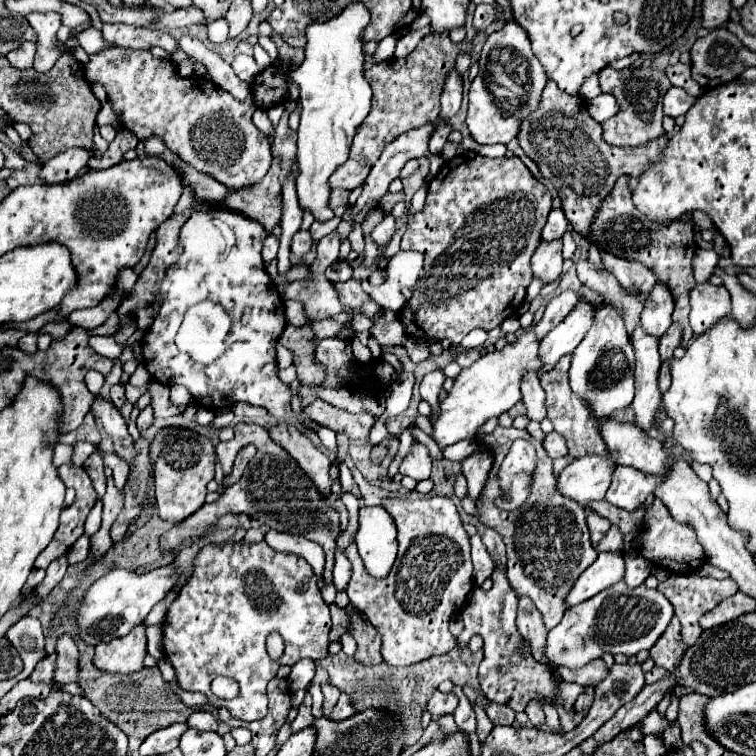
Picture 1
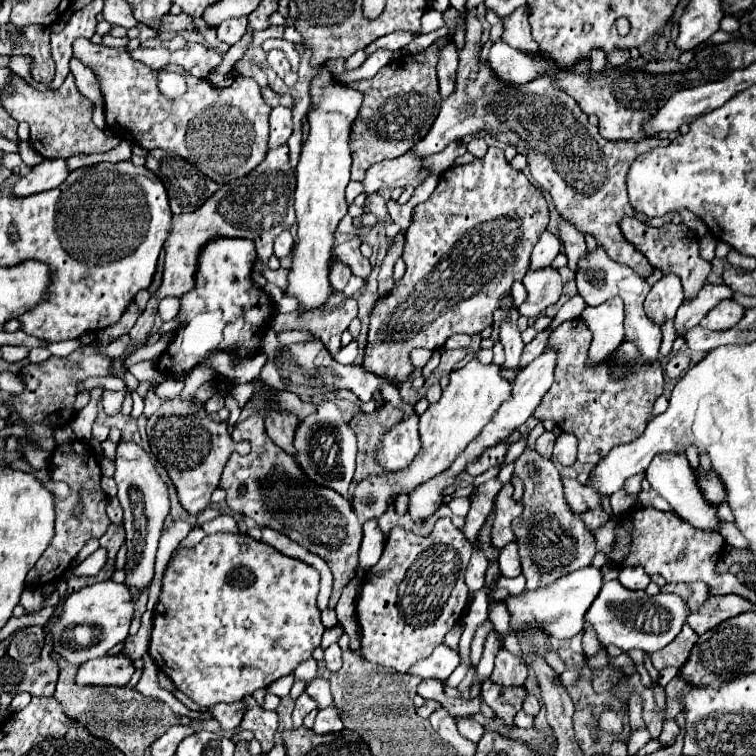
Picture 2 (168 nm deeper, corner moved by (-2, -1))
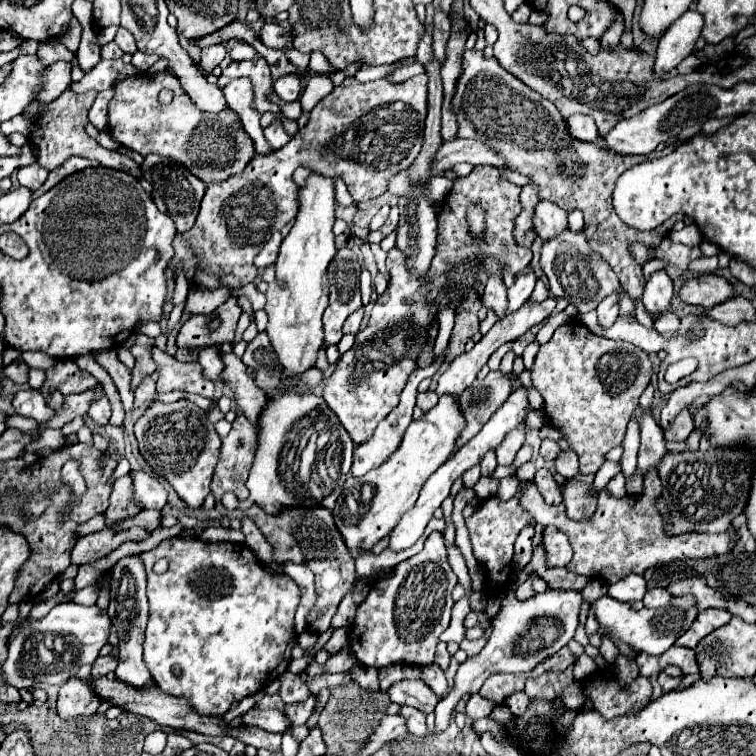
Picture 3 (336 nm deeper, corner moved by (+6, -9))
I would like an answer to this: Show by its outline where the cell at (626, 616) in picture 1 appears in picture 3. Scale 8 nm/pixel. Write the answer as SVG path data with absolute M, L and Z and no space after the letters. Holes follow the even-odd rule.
M603 595L591 603L591 611L595 613L595 619L601 629L605 629L605 635L611 637L613 641L623 641L629 647L633 647L637 653L647 653L647 655L663 655L675 641L681 637L691 623L697 617L697 607L691 597L675 597L671 605L659 607L659 609L639 609L635 611L629 603L619 603L609 595Z

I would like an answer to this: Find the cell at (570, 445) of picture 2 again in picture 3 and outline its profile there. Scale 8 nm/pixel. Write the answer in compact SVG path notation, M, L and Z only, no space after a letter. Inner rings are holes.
M567 449L567 451L559 451L559 455L553 461L555 471L561 473L565 479L573 479L579 473L579 461L577 461L577 453Z

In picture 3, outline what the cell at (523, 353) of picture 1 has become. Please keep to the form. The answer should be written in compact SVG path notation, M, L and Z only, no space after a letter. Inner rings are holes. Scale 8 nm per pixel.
M441 395L433 409L411 421L399 449L379 469L373 469L363 477L349 477L345 481L343 493L339 495L339 501L331 513L351 551L371 549L379 539L393 531L393 527L399 523L399 517L403 517L403 513L415 505L429 475L435 473L435 469L455 451L455 443L465 423L467 421L463 417L459 399L453 395ZM363 487L371 487L371 499L367 501L361 501Z

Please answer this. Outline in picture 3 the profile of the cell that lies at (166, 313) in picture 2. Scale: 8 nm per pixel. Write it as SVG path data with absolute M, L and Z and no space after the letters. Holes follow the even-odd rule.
M179 275L179 277L177 277L177 285L175 285L175 293L173 293L171 303L173 303L173 305L181 305L181 303L185 303L185 299L187 299L187 291L189 291L189 285L187 285L185 277Z

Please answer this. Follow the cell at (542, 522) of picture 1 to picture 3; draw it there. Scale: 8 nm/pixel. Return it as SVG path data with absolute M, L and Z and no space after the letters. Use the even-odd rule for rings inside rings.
M553 525L543 529L543 543L541 545L545 549L545 563L549 569L565 567L573 557L573 549L569 545L567 535L561 533L559 529L555 529Z

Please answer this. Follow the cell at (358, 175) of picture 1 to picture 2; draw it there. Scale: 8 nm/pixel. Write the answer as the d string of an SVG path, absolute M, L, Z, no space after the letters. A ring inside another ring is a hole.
M405 153L397 159L387 159L381 161L377 165L373 165L367 175L365 175L365 193L377 193L383 187L389 189L397 189L401 187L401 203L407 203L415 191L417 185L421 185L425 181L425 177L421 177L421 171L427 169L423 165L425 157L419 157L415 153Z

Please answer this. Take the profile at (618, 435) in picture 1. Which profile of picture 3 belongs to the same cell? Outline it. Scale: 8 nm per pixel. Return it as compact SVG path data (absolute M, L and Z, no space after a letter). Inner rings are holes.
M635 409L633 417L639 419L640 447L637 458L637 469L641 475L647 475L651 469L659 469L659 463L667 455L663 429L655 423L651 411Z

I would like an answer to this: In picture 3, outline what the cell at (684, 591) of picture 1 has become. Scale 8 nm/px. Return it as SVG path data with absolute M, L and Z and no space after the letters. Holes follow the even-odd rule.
M655 587L645 593L643 603L645 603L645 607L663 607L663 605L671 603L671 597L673 595L665 587Z

